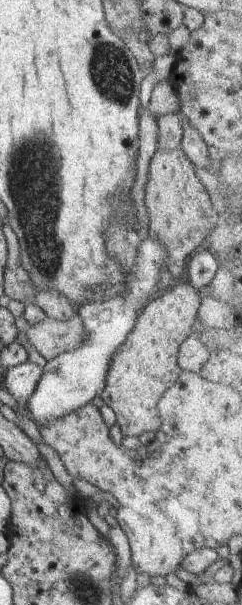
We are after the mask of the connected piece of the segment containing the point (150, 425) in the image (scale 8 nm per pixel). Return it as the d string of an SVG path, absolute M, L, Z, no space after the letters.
M186 279L173 283L170 292L157 297L143 309L133 331L127 335L127 341L115 351L101 399L115 413L123 435L138 436L159 429L161 419L157 403L181 374L179 351L194 330L201 303L201 293Z

